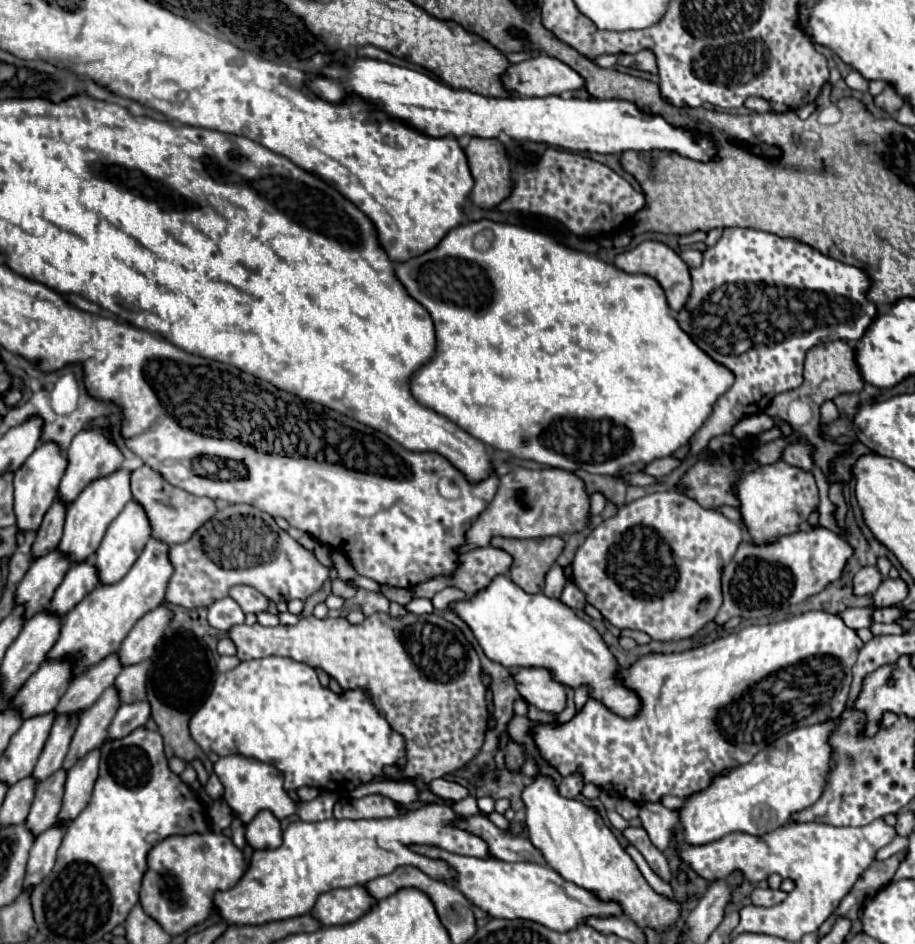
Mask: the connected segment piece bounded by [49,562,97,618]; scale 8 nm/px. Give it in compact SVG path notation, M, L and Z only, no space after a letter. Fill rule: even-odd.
M81 562L81 564L73 564L63 582L59 584L59 588L55 590L55 596L49 604L49 610L57 616L65 616L69 610L73 610L73 606L77 606L77 602L81 602L81 598L85 598L85 594L89 594L89 590L93 590L97 586L97 574L95 574L95 566L91 562Z

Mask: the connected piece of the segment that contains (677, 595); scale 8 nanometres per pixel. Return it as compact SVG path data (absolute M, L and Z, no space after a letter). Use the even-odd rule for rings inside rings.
M655 492L631 504L625 504L613 518L601 522L577 550L573 560L573 576L577 586L585 592L607 622L617 628L633 628L647 632L653 640L671 642L691 638L707 626L723 598L721 598L721 572L733 558L743 540L739 524L725 518L721 512L705 510L695 500L679 492Z

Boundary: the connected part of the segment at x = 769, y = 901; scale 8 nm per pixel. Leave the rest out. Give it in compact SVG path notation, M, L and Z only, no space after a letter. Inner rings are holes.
M755 888L751 892L751 900L753 904L757 906L773 906L773 904L779 904L787 898L787 892L783 890L771 890L771 888Z

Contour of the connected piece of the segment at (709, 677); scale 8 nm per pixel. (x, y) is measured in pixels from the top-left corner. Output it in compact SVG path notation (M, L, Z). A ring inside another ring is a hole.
M805 612L767 626L739 628L711 644L685 652L651 652L617 672L621 684L639 696L641 710L633 718L621 718L601 700L589 698L569 722L559 724L555 720L535 724L531 736L541 758L561 776L581 774L585 784L595 784L599 788L611 786L617 796L629 798L637 804L661 802L663 796L685 798L697 790L705 790L717 774L729 774L733 766L751 762L753 756L769 746L777 736L785 736L797 726L811 726L831 720L831 716L837 718L837 714L845 710L849 698L851 670L857 660L859 642L855 630L847 628L839 616L827 612ZM777 672L779 712L773 692Z

